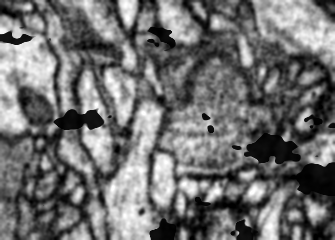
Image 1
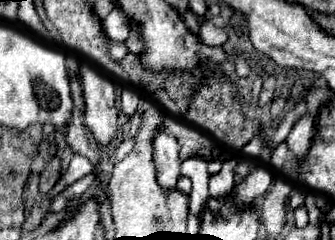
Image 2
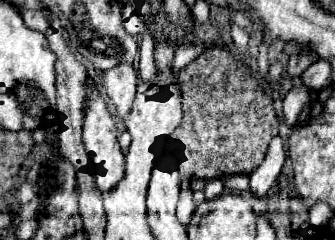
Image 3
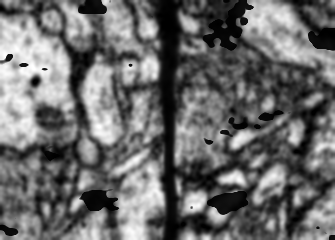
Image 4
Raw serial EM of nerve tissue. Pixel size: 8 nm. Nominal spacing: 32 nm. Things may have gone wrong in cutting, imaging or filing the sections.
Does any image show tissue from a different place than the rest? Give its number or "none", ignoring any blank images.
none

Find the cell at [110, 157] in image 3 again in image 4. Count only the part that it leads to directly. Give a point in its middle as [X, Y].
[103, 116]

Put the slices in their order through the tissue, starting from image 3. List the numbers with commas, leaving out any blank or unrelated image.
3, 1, 2, 4

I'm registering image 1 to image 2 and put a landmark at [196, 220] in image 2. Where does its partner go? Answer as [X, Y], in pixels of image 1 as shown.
[189, 235]

